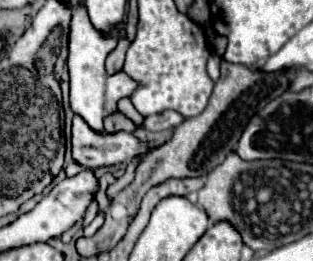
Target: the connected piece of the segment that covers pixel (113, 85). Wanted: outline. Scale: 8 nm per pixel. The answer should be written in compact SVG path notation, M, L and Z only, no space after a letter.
M124 72L108 76L108 80L106 80L106 110L114 112L116 102L124 96L130 96L134 92L134 88L136 88L136 82L132 78L128 78Z

